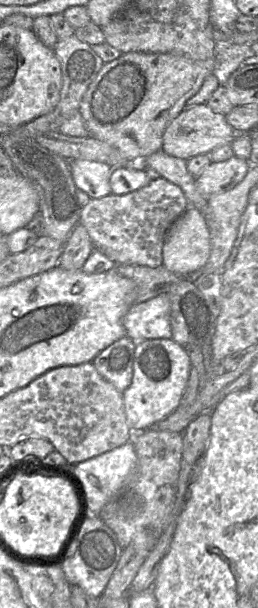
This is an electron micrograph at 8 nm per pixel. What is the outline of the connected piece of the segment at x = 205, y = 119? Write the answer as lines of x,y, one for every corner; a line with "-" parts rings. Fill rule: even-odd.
206,104
194,105
183,109
168,125
162,136
160,150
169,156
187,160
197,155
208,154
217,147
230,145
236,134
223,114
213,112

